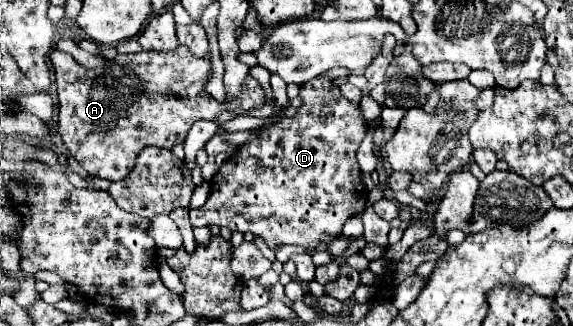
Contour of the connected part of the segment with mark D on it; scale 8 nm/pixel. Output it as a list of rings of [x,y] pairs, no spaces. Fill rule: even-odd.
[[[314,80],[314,82],[306,82],[300,86],[300,98],[302,98],[302,104],[296,112],[296,116],[292,120],[278,120],[276,124],[270,124],[270,126],[262,126],[262,128],[254,128],[258,132],[256,138],[250,138],[248,142],[244,142],[242,146],[236,148],[236,152],[220,166],[220,170],[216,172],[216,176],[212,178],[212,184],[210,184],[210,196],[208,200],[204,202],[204,206],[200,208],[194,208],[190,210],[190,222],[192,226],[226,226],[230,230],[240,230],[240,232],[252,232],[254,236],[260,236],[266,240],[266,244],[274,250],[276,246],[280,244],[296,244],[300,248],[304,248],[306,254],[314,256],[316,254],[316,248],[318,244],[322,242],[324,236],[332,236],[332,238],[338,238],[342,236],[342,226],[348,218],[352,216],[358,216],[362,214],[364,206],[366,206],[366,200],[368,200],[368,190],[362,182],[362,172],[360,172],[360,166],[358,166],[358,160],[356,160],[356,150],[360,146],[360,140],[362,140],[362,134],[364,134],[364,122],[362,118],[358,118],[358,106],[352,104],[350,100],[346,100],[344,96],[340,96],[340,92],[324,92],[328,88],[334,88],[330,84],[330,80],[322,82],[320,86],[320,80]]]

